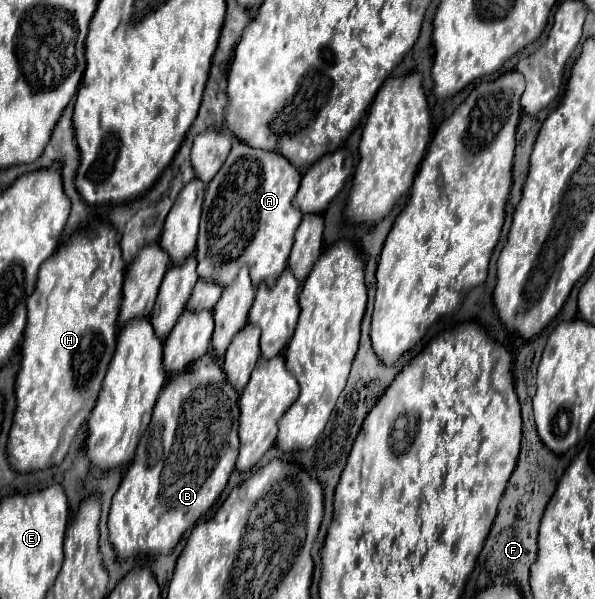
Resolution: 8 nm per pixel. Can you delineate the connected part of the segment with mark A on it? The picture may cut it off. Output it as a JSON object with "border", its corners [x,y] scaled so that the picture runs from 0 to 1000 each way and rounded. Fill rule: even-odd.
{"border":[[[410,235],[393,239],[376,279],[346,316],[329,412],[333,459],[380,479],[403,446],[417,442],[427,476],[440,469],[464,472],[481,446],[494,389],[508,366],[508,356],[491,339],[504,299],[508,289],[471,255],[424,249]]]}

